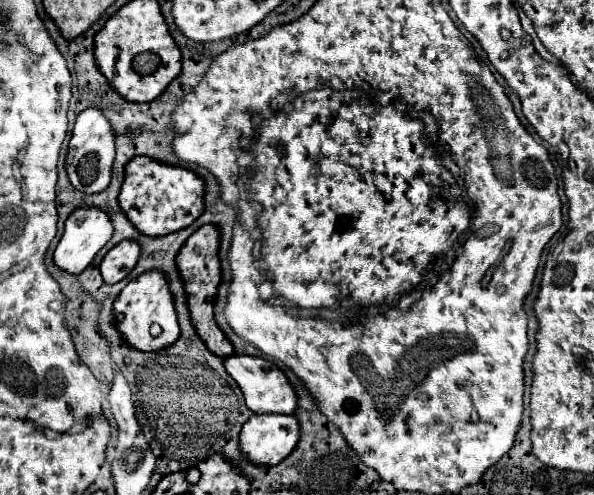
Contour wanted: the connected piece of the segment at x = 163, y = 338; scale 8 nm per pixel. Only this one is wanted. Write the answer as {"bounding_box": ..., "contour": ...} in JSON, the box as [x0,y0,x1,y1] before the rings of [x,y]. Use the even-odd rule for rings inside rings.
{"bounding_box":[112,270,180,352],"contour":[[[154,270],[148,274],[140,274],[132,282],[128,282],[124,286],[124,290],[118,294],[118,298],[114,300],[112,324],[120,332],[122,340],[128,346],[132,346],[134,350],[158,352],[162,348],[172,346],[172,342],[176,342],[176,338],[180,336],[180,326],[176,322],[176,310],[174,310],[172,294],[168,290],[168,282],[164,282],[162,274],[156,274],[156,270]],[[152,324],[158,324],[162,328],[162,334],[156,338],[150,334]]]}

